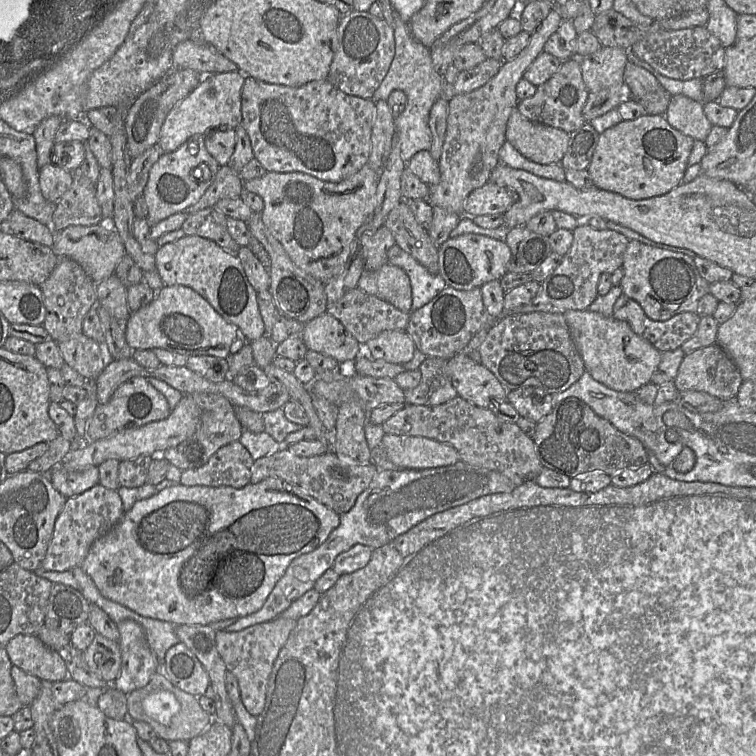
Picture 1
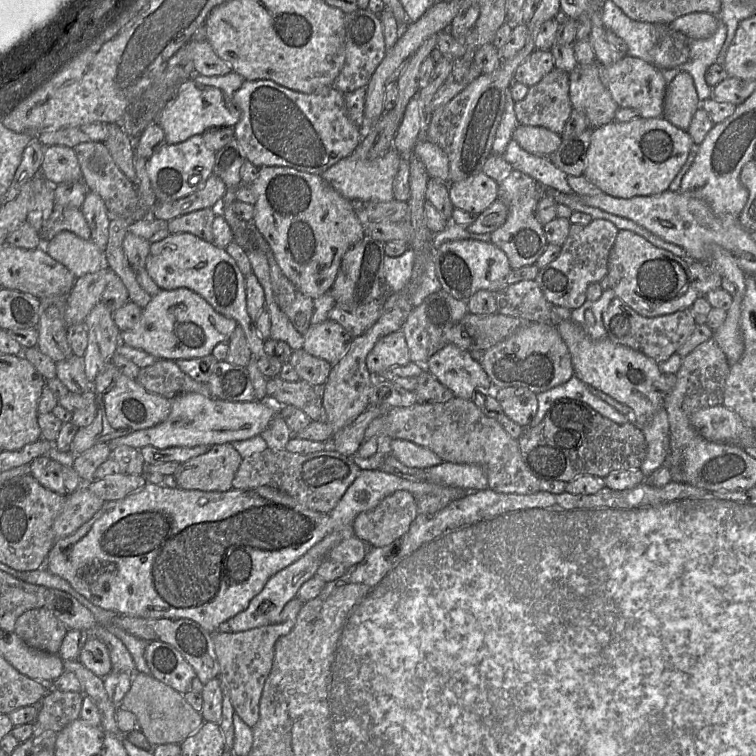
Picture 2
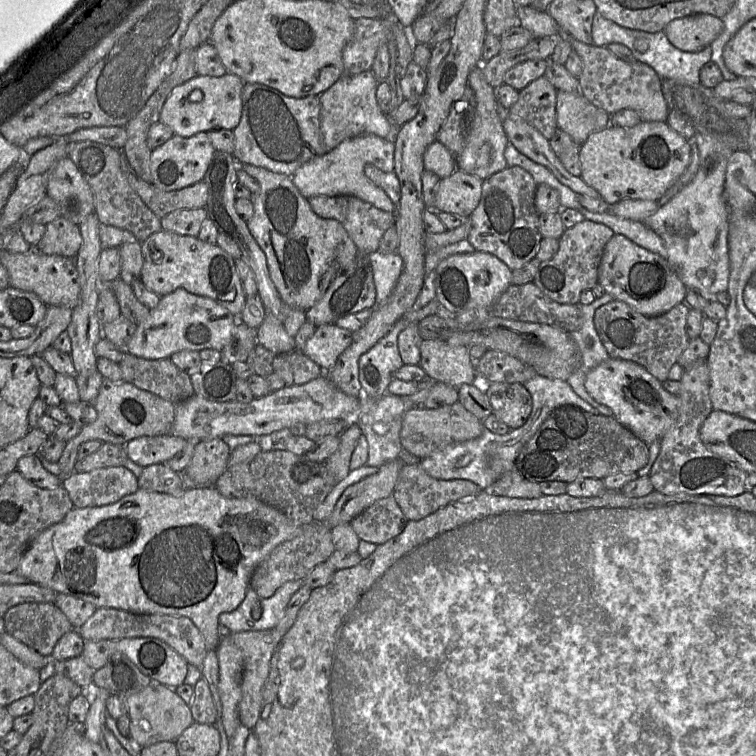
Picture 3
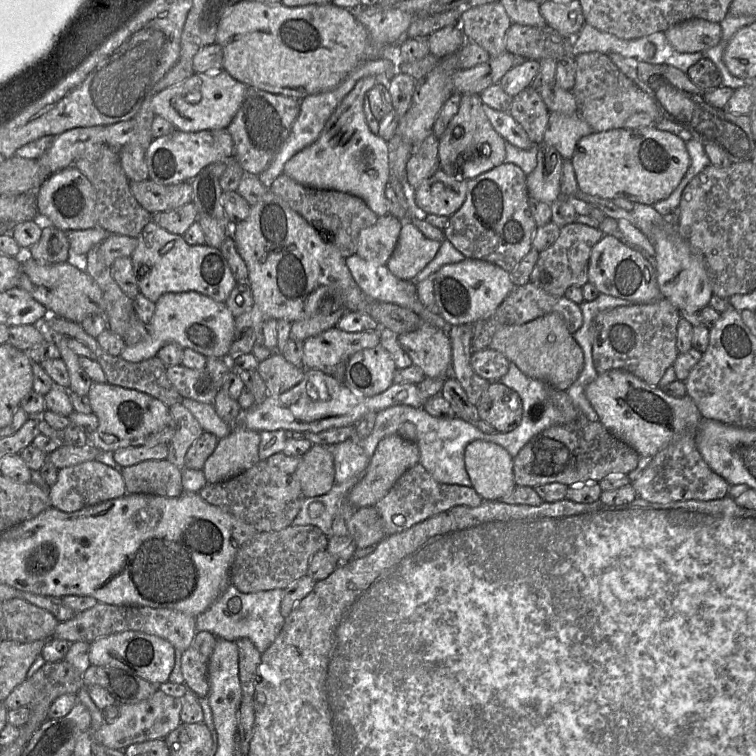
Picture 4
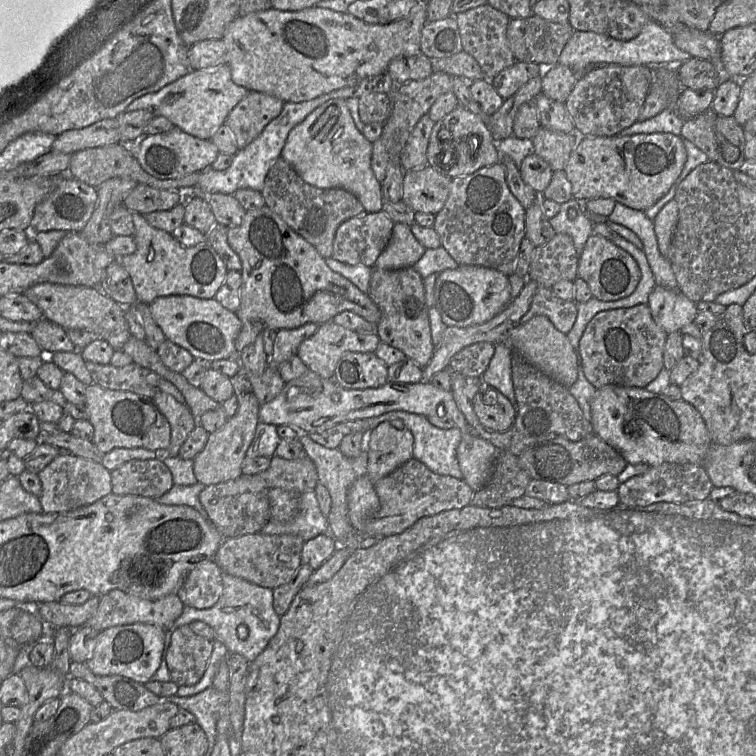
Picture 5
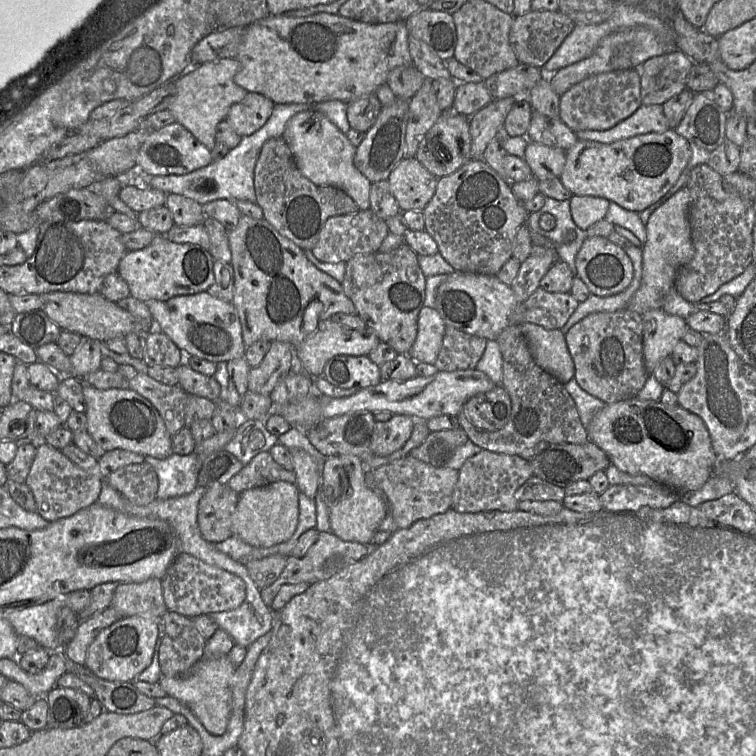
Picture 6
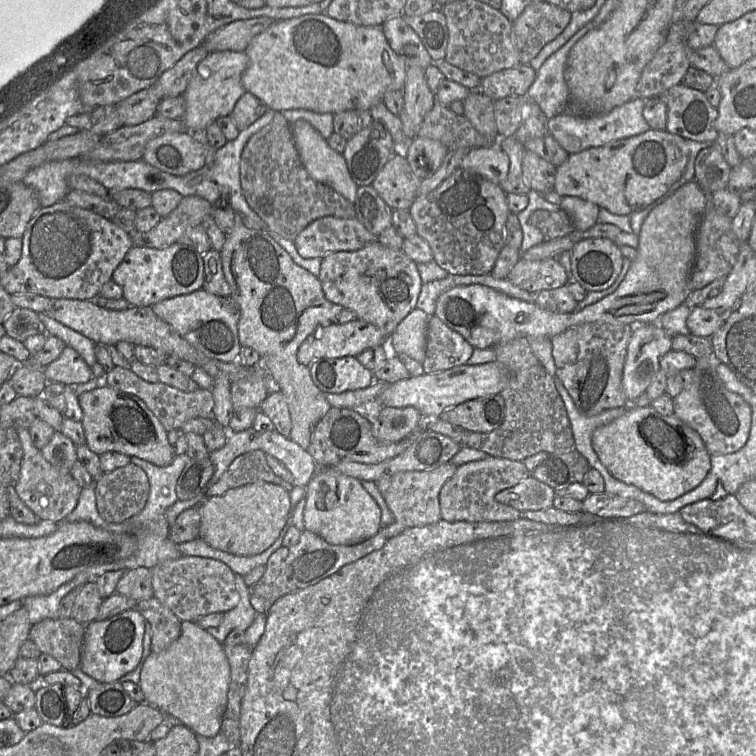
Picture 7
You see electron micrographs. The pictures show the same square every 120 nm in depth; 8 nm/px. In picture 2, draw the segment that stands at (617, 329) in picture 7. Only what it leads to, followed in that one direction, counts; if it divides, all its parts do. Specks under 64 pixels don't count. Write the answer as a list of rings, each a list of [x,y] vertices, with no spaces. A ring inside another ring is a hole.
[[[617,297],[604,310],[602,320],[609,340],[641,352],[658,364],[667,361],[677,353],[696,327],[690,309],[679,310],[665,316],[647,318],[635,312]]]

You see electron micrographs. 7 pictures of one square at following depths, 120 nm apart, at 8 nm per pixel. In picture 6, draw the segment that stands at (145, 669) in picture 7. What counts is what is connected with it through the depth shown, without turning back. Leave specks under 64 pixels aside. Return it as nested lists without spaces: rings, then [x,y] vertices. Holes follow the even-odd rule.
[[[205,656],[190,670],[178,676],[162,676],[158,683],[165,690],[166,696],[188,707],[210,734],[221,736],[227,729],[231,714],[231,683],[235,670],[228,656]]]

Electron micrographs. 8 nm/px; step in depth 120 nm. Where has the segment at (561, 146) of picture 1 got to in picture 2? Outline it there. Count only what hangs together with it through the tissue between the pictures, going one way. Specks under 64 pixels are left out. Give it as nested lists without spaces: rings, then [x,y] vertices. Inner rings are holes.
[[[518,125],[512,135],[519,146],[530,154],[550,157],[562,143],[562,138],[543,127]]]

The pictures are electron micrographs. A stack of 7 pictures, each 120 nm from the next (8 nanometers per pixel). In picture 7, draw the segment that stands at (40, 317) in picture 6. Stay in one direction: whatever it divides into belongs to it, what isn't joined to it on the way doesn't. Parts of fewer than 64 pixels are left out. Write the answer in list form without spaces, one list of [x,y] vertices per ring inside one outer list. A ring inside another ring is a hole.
[[[15,307],[2,325],[5,328],[6,335],[22,343],[30,336],[46,334],[39,313],[27,308]]]

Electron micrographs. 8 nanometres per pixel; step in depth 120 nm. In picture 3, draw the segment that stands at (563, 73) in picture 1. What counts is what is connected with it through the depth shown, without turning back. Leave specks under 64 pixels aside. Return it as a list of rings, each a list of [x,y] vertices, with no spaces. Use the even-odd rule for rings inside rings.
[[[542,76],[519,91],[517,102],[508,110],[509,117],[520,118],[548,140],[557,130],[557,89]]]

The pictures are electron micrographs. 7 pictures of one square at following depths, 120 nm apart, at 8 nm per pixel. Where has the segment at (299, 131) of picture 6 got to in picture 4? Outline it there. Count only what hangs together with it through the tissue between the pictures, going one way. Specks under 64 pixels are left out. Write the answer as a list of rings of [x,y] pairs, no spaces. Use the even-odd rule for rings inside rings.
[[[365,76],[361,78],[354,88],[343,98],[343,100],[339,103],[339,105],[336,107],[332,115],[329,117],[327,122],[325,123],[325,126],[319,135],[318,139],[312,143],[311,145],[305,147],[304,149],[297,152],[294,156],[292,156],[284,165],[283,173],[290,177],[291,179],[295,180],[296,182],[310,187],[310,188],[316,188],[316,189],[322,189],[322,190],[336,190],[336,191],[342,191],[346,193],[350,193],[352,195],[355,195],[357,197],[360,197],[367,206],[375,212],[379,217],[385,216],[388,214],[388,202],[385,196],[385,188],[388,183],[388,179],[390,177],[390,168],[389,168],[389,144],[388,141],[383,139],[382,137],[374,134],[369,126],[366,123],[365,115],[363,112],[363,105],[364,105],[364,98],[365,94],[373,88],[376,84],[387,84],[387,83],[377,83],[377,80],[374,76]]]

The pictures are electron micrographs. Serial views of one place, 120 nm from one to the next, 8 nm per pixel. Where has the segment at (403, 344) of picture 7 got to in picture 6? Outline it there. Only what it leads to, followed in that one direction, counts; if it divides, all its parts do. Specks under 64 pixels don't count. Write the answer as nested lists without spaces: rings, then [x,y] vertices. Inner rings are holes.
[[[423,307],[418,316],[416,340],[408,356],[414,361],[434,364],[441,349],[446,324],[436,309]]]

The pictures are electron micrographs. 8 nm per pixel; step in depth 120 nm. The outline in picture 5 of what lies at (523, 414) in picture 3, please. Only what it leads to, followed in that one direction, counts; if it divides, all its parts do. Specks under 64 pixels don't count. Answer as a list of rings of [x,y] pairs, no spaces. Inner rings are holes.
[[[483,385],[473,401],[474,412],[489,431],[505,432],[515,421],[515,407],[497,388]]]

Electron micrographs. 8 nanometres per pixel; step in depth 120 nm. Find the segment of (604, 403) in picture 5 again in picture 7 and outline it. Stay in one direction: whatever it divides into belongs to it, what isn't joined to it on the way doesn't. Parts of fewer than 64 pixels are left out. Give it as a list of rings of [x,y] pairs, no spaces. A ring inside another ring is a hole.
[[[651,405],[631,406],[612,422],[596,428],[592,434],[592,446],[607,470],[616,479],[640,488],[662,501],[672,501],[697,487],[711,468],[711,454],[701,436],[674,414],[663,415]]]

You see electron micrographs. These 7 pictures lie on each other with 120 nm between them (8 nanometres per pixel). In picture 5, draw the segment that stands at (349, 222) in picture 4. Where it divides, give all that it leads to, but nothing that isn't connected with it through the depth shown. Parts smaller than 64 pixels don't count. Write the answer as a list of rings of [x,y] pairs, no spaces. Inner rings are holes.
[[[282,157],[276,160],[267,173],[261,194],[265,205],[325,259],[332,256],[335,233],[340,224],[367,213],[357,197],[342,188],[320,189],[304,182]]]

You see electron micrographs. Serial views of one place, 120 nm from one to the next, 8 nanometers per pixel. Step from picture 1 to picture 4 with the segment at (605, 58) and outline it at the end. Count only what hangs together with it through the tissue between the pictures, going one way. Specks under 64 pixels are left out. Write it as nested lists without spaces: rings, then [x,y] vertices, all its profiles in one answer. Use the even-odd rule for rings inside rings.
[[[551,112],[543,143],[556,148],[564,160],[570,160],[578,141],[594,131],[578,113]]]

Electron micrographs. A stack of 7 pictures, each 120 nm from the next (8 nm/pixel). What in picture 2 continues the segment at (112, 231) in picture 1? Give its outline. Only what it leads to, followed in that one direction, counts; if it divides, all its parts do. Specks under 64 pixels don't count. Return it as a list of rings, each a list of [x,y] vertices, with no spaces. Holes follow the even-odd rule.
[[[70,231],[58,233],[44,244],[44,249],[76,278],[108,267],[104,250],[90,239],[82,239]]]

